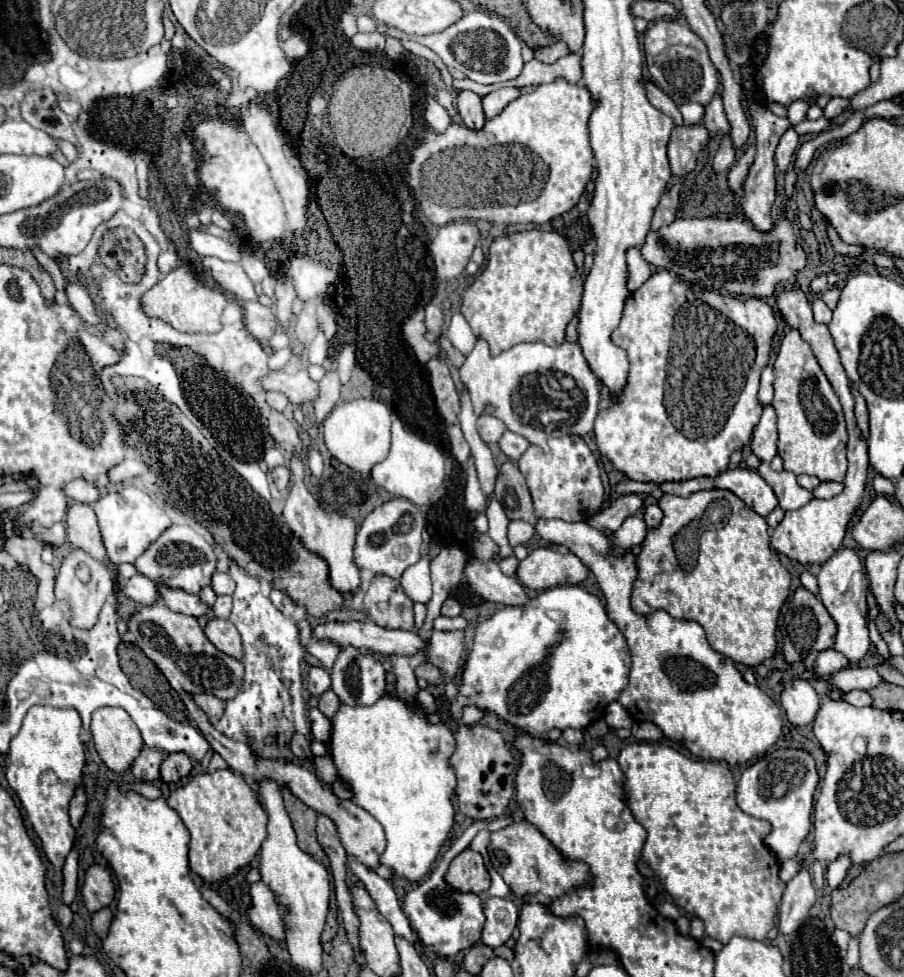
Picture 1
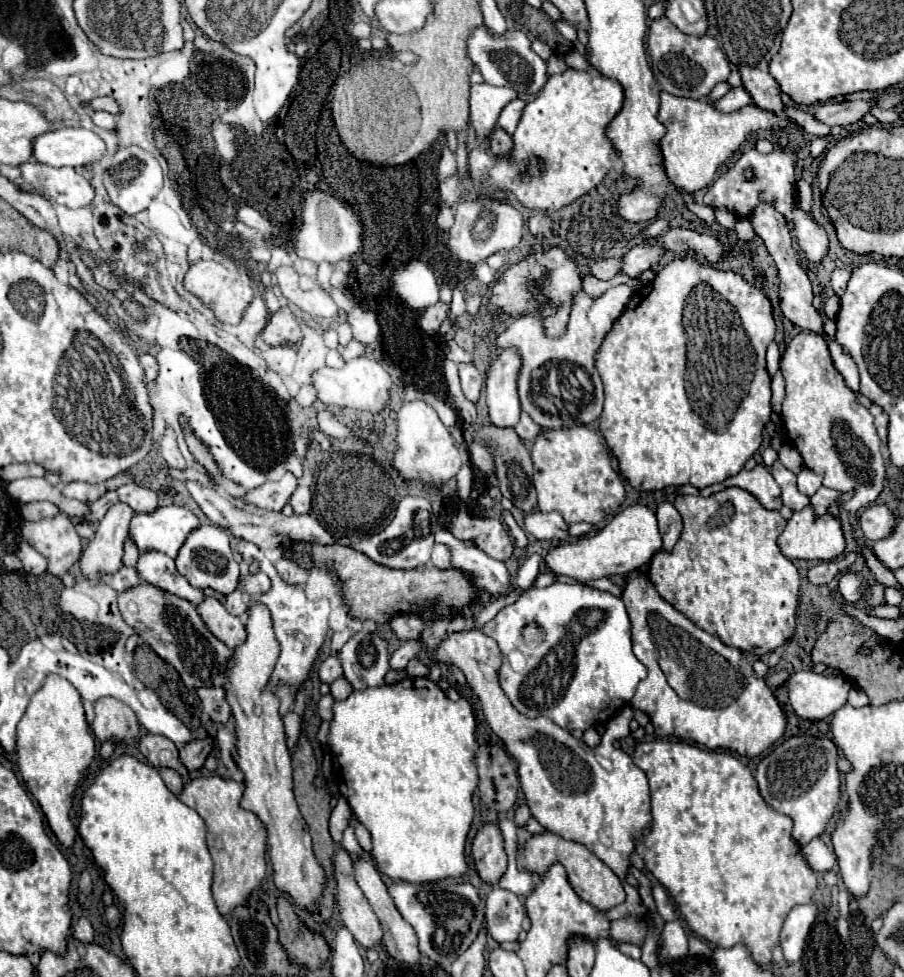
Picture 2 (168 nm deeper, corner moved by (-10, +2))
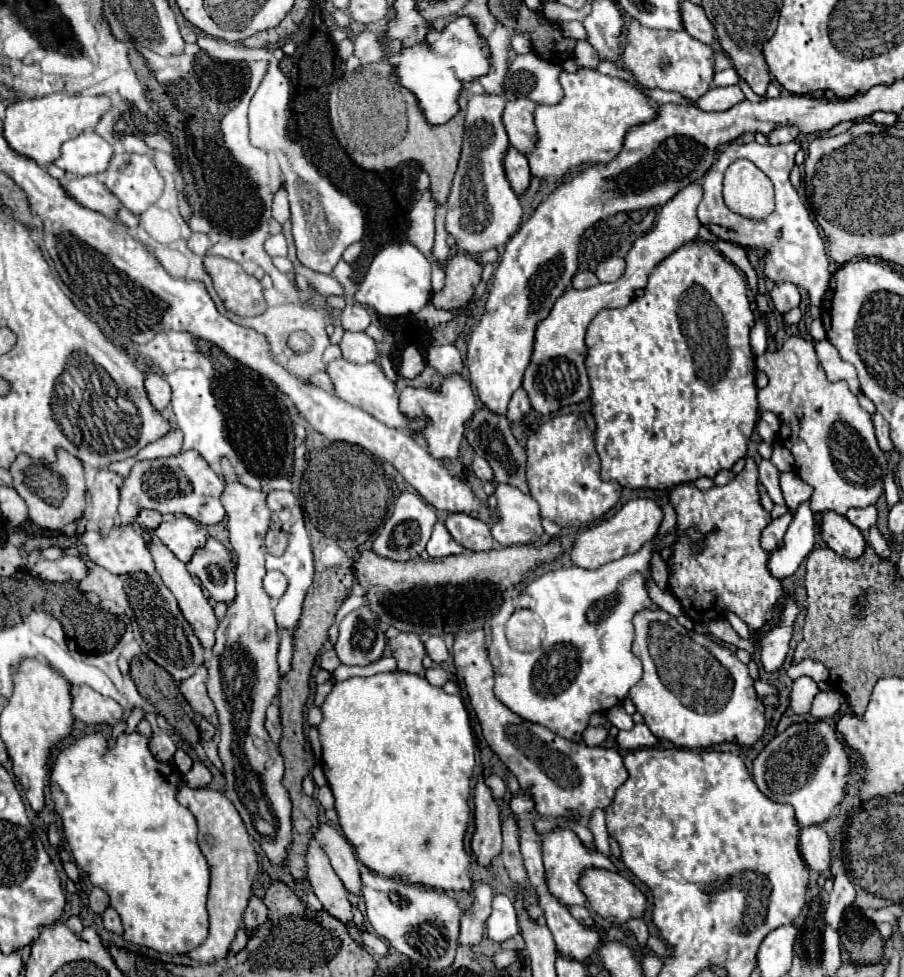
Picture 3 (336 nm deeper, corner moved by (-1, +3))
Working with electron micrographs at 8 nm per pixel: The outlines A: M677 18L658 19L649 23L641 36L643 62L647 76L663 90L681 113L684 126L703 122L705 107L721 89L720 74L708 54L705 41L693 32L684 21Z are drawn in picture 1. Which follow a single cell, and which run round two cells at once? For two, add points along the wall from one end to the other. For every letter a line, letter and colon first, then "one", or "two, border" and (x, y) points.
A: two, border (678, 106), (681, 103), (698, 102), (704, 107)

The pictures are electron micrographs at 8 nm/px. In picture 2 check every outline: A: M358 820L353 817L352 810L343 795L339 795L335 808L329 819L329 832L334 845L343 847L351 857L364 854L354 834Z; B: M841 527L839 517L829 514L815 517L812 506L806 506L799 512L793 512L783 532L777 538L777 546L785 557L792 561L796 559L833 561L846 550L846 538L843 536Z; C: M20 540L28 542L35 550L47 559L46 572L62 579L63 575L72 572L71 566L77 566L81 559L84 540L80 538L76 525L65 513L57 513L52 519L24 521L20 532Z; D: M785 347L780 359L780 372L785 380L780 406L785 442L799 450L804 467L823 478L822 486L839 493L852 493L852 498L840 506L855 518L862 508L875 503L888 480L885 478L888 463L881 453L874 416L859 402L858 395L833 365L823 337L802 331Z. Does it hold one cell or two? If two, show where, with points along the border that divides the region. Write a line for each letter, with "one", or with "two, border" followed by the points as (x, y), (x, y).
A: two, border (352, 817), (344, 829), (339, 845)
B: one
C: one
D: one

